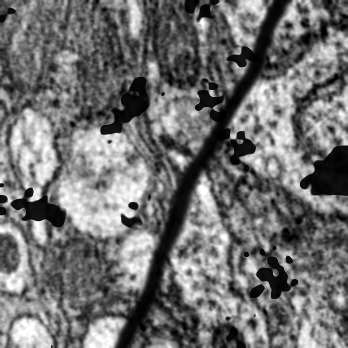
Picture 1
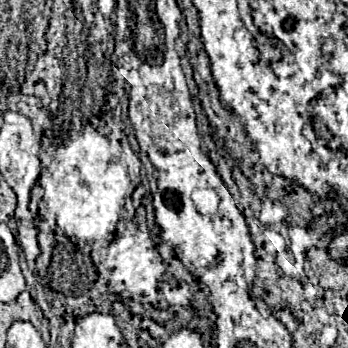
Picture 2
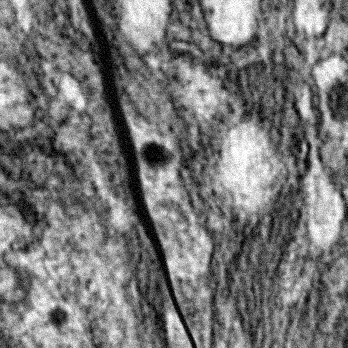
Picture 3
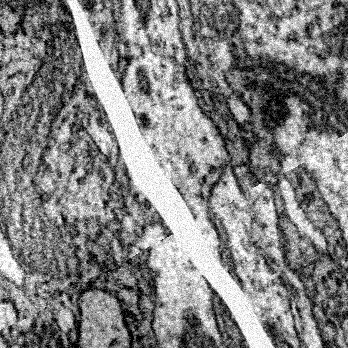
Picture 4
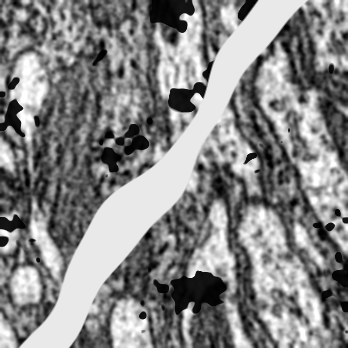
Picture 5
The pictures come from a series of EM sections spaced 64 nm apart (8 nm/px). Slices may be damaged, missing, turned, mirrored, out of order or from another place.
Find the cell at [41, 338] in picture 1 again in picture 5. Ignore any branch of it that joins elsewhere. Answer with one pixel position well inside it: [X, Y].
[26, 288]

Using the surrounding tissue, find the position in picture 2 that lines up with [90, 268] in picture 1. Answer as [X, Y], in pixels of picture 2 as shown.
[77, 273]

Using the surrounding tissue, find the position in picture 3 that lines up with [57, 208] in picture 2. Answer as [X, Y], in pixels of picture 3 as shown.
[280, 147]

